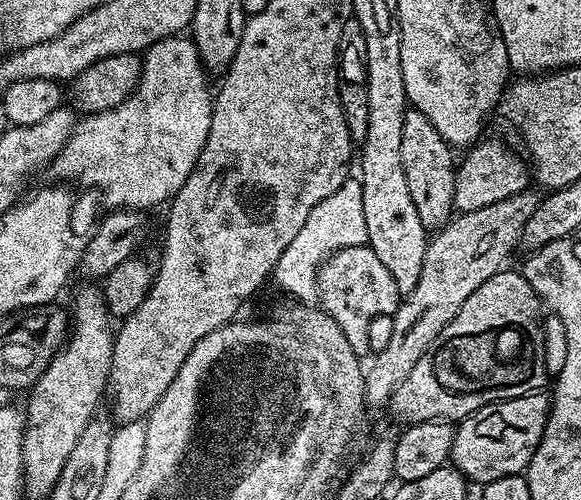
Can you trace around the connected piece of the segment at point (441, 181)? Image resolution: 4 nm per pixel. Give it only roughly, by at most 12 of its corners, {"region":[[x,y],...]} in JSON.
{"region":[[404,115],[400,156],[427,231],[455,212],[456,156],[427,117]]}

